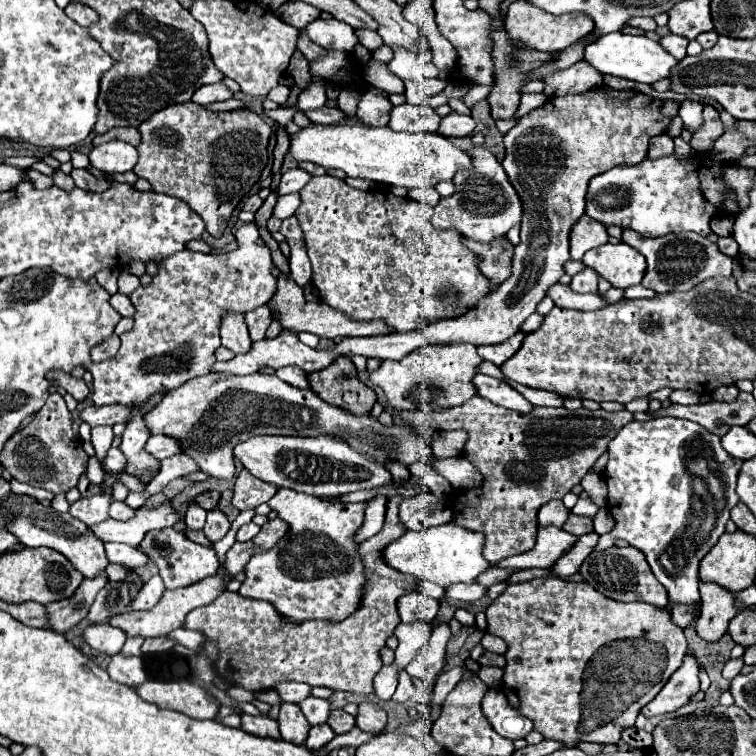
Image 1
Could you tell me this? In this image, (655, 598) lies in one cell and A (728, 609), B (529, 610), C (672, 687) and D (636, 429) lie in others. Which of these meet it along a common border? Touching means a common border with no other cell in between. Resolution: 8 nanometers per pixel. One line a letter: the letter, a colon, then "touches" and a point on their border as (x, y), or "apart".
A: apart
B: touches (623, 601)
C: apart
D: touches (651, 569)

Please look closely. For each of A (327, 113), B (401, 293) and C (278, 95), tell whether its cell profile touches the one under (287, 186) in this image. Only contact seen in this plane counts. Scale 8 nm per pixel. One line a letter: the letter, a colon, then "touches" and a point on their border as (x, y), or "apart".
A: apart
B: touches (306, 184)
C: apart

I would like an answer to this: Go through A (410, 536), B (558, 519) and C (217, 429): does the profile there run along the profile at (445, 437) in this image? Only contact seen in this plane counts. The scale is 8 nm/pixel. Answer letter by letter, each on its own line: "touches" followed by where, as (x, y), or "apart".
A: apart
B: apart
C: touches (431, 447)

